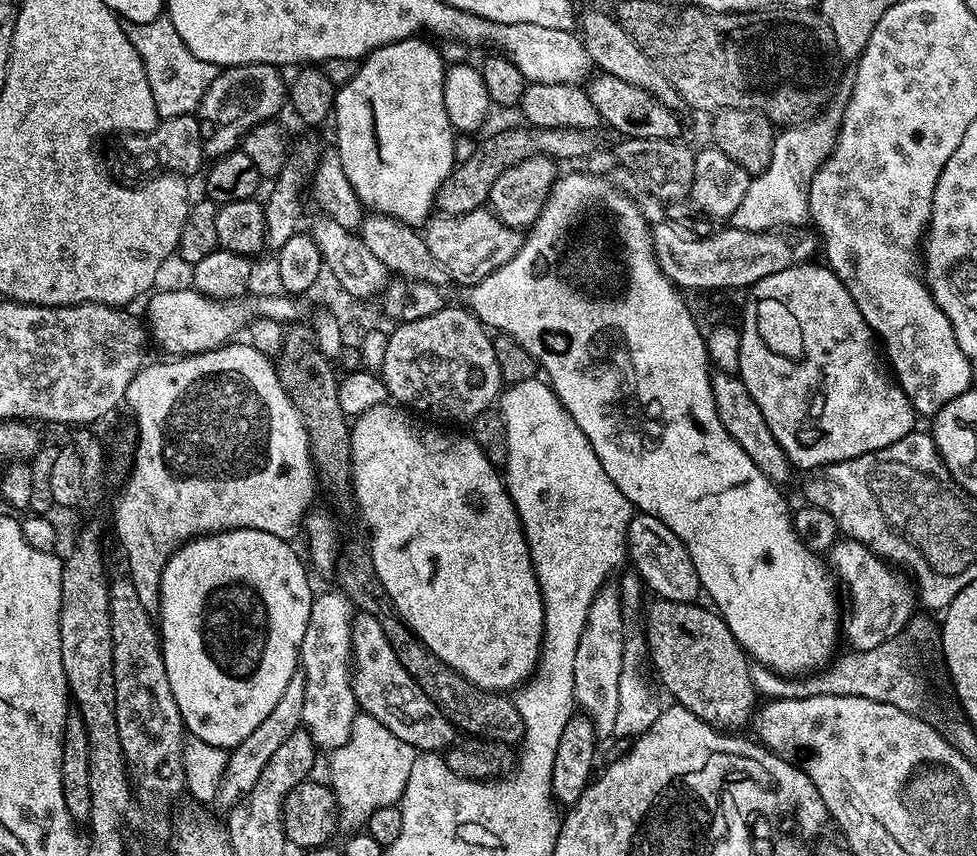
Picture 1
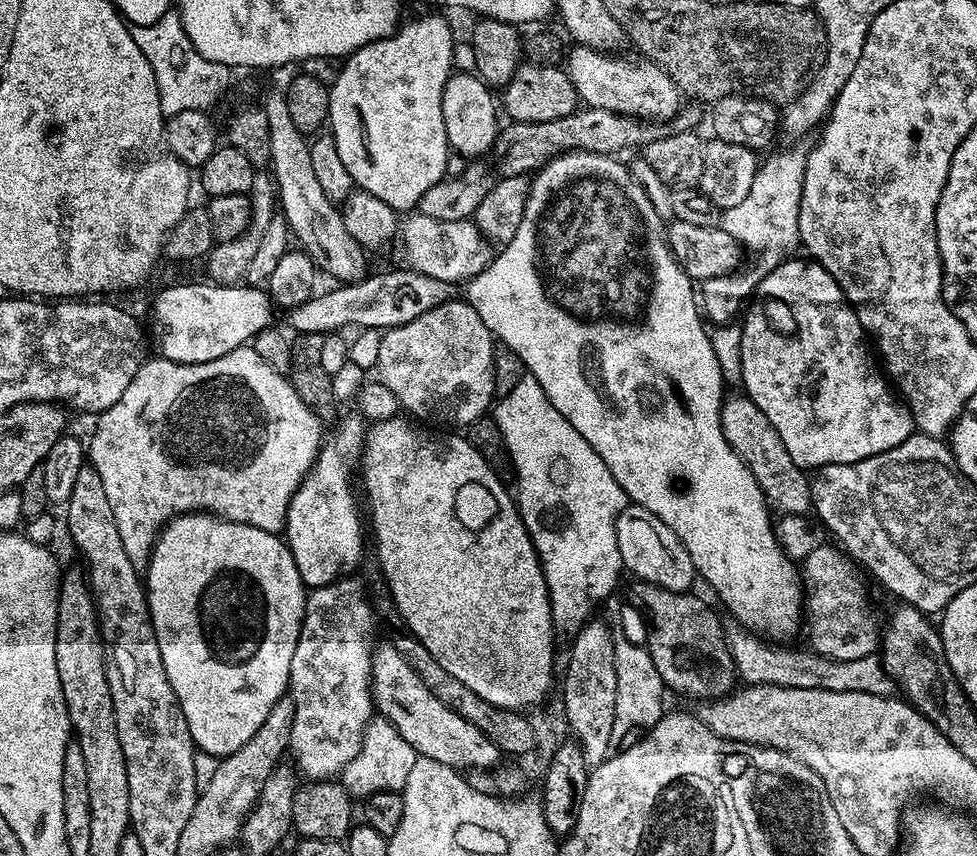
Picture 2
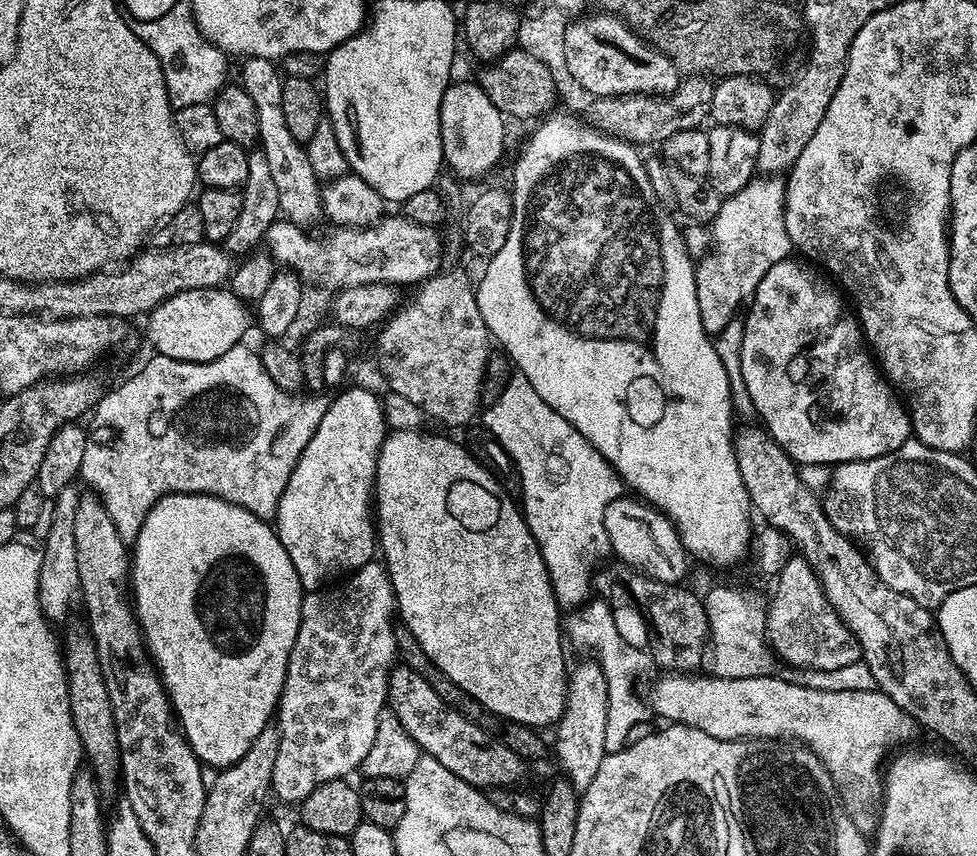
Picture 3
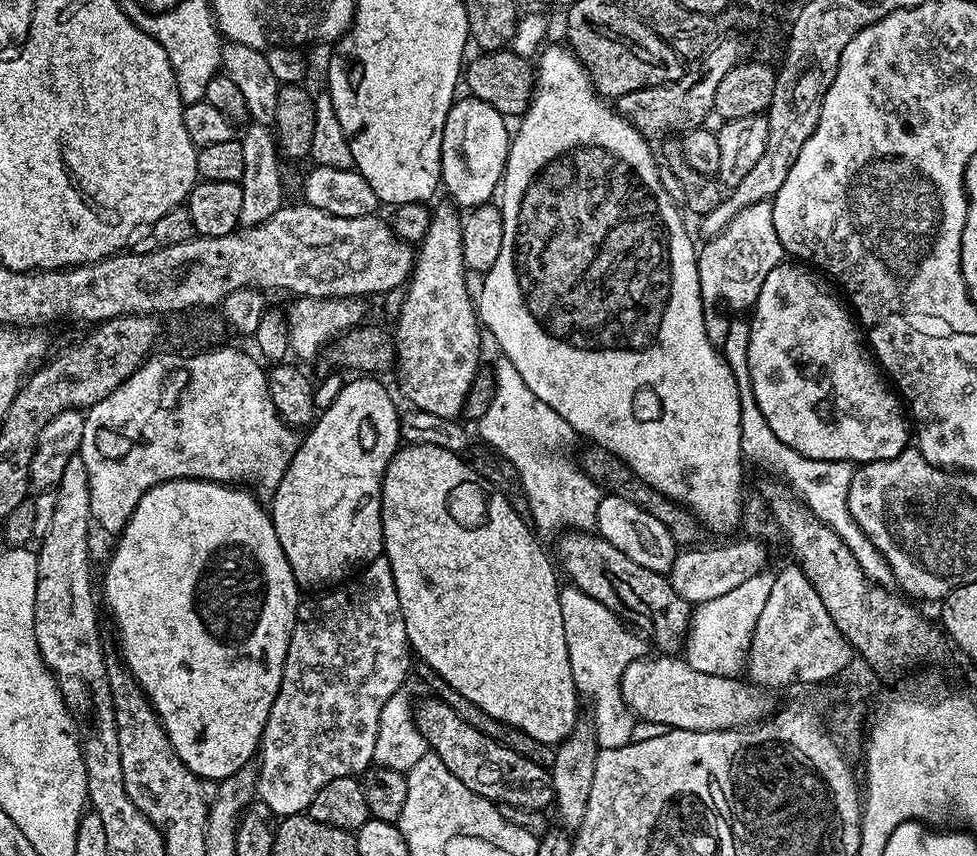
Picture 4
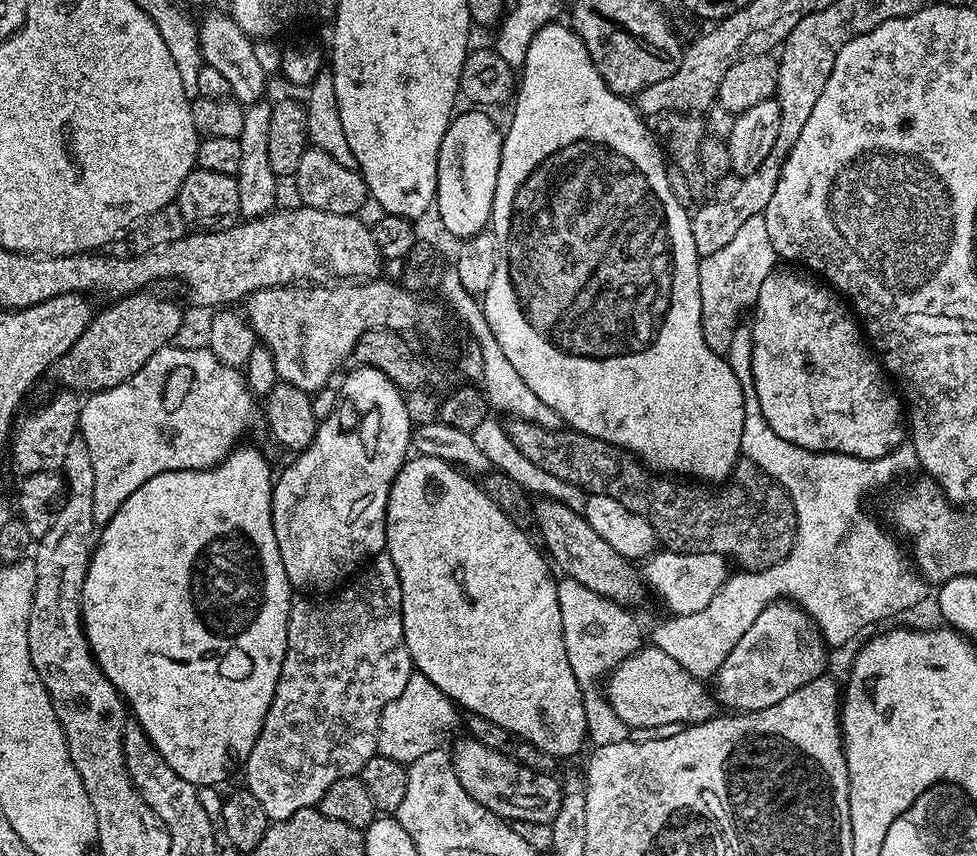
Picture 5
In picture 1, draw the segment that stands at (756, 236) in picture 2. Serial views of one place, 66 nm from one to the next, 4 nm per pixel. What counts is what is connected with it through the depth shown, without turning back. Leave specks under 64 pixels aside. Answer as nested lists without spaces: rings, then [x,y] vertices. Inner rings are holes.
[[[833,95],[815,119],[776,132],[770,166],[766,166],[766,170],[760,175],[751,177],[746,198],[742,198],[738,210],[734,210],[730,218],[731,227],[747,232],[770,232],[778,228],[800,226],[809,219],[808,187],[814,174],[828,161],[828,156],[838,142],[847,105],[847,99],[843,95]]]

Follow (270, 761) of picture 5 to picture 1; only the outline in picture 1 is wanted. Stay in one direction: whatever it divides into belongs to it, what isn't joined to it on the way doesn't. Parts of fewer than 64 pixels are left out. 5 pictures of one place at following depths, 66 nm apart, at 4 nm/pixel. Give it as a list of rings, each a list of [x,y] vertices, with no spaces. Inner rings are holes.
[[[339,590],[324,592],[313,599],[310,622],[302,634],[299,671],[304,673],[306,702],[302,705],[302,728],[310,733],[317,749],[331,750],[350,738],[358,714],[352,689],[352,618],[354,609]]]

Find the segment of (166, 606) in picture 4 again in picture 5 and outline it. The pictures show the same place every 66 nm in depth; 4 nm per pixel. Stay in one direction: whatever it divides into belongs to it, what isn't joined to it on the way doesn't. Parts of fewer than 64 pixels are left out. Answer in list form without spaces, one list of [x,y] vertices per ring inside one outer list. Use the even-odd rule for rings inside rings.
[[[243,446],[233,448],[226,459],[214,468],[178,470],[177,472],[163,472],[162,474],[158,474],[154,478],[150,478],[150,482],[138,486],[138,490],[134,490],[134,494],[130,494],[130,498],[126,498],[126,502],[122,502],[122,506],[116,511],[114,518],[110,518],[110,522],[103,525],[102,535],[95,545],[92,559],[88,562],[88,573],[84,579],[82,598],[80,599],[80,618],[84,621],[84,633],[88,638],[88,645],[92,648],[92,656],[98,662],[100,669],[106,674],[108,681],[123,696],[124,703],[130,709],[131,715],[132,712],[136,715],[133,716],[135,723],[142,726],[142,730],[150,738],[152,745],[162,754],[162,758],[166,758],[170,770],[174,770],[174,774],[178,774],[178,778],[186,778],[186,782],[197,786],[222,783],[235,768],[237,771],[243,765],[244,761],[248,759],[250,750],[254,750],[254,742],[262,730],[262,722],[266,722],[266,714],[270,710],[272,699],[274,698],[274,690],[278,686],[278,678],[280,677],[282,662],[286,654],[286,646],[288,645],[288,619],[290,618],[290,610],[294,603],[294,589],[290,581],[286,578],[286,566],[282,566],[282,554],[278,550],[278,538],[274,538],[274,522],[272,521],[273,483],[274,471],[272,472],[271,466],[268,465],[267,458],[258,449],[243,448]]]

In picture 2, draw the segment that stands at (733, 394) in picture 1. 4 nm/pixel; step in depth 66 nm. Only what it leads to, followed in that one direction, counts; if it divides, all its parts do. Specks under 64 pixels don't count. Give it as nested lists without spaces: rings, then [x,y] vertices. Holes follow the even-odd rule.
[[[746,394],[739,395],[725,395],[724,404],[720,408],[720,425],[726,442],[740,455],[742,462],[750,470],[750,474],[754,474],[762,494],[777,513],[785,516],[805,515],[812,508],[812,486],[809,473],[798,467],[794,458],[790,458],[790,450],[786,450],[782,438],[778,438],[778,430],[774,430],[774,426],[770,426],[770,418],[766,418],[766,414],[762,414],[762,410],[758,410],[756,403]]]

